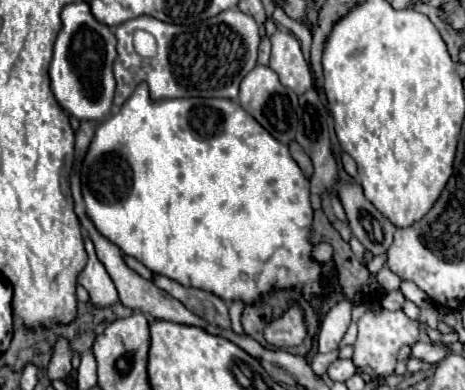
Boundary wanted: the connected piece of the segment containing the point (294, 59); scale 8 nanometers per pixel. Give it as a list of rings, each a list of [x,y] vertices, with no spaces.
[[[277,30],[271,36],[271,46],[273,50],[271,50],[269,68],[277,72],[279,80],[287,88],[293,88],[297,94],[307,92],[313,86],[313,80],[311,80],[311,72],[305,62],[305,56],[301,52],[299,40],[289,32]]]

